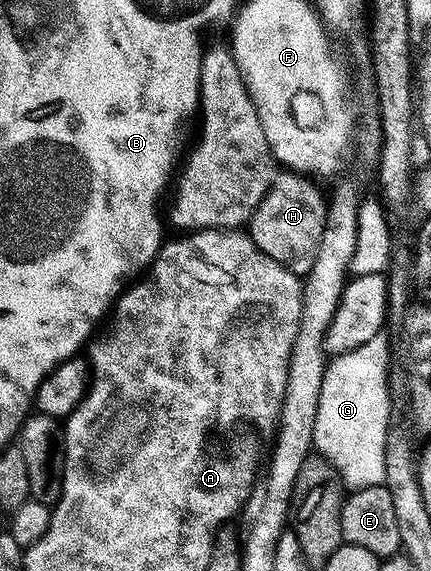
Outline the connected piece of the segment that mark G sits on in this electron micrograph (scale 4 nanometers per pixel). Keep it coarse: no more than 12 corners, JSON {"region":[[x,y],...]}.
{"region":[[390,351],[329,364],[314,444],[347,488],[383,486]]}

